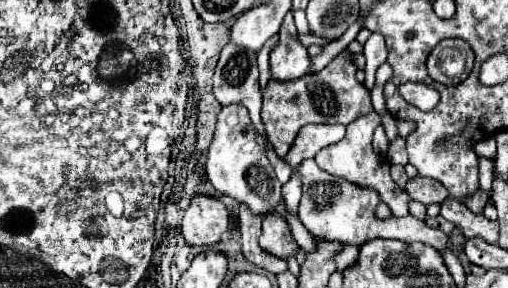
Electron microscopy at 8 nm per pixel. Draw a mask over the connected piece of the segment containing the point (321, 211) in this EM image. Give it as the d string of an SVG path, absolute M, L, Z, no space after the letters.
M306 159L300 165L292 169L292 173L300 175L302 181L302 199L298 207L298 215L302 225L308 229L308 233L316 239L322 241L336 241L342 245L364 245L370 239L400 239L404 243L426 243L436 249L444 249L448 235L428 227L424 221L408 215L408 217L388 217L388 219L378 219L376 217L376 205L380 201L380 195L372 187L358 187L358 201L344 201L350 191L346 187L336 185L336 177L322 173L318 165L314 165L314 159Z

